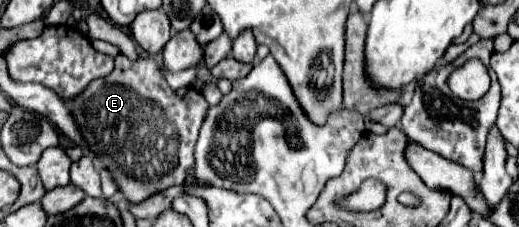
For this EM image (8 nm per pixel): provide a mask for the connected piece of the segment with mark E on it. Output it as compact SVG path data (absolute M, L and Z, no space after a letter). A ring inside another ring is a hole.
M117 55L115 69L107 77L95 79L67 107L89 143L93 161L111 171L129 203L139 203L153 191L185 183L187 173L193 171L195 143L209 103L195 89L173 91L165 81L163 69L149 57L131 61L125 55Z

